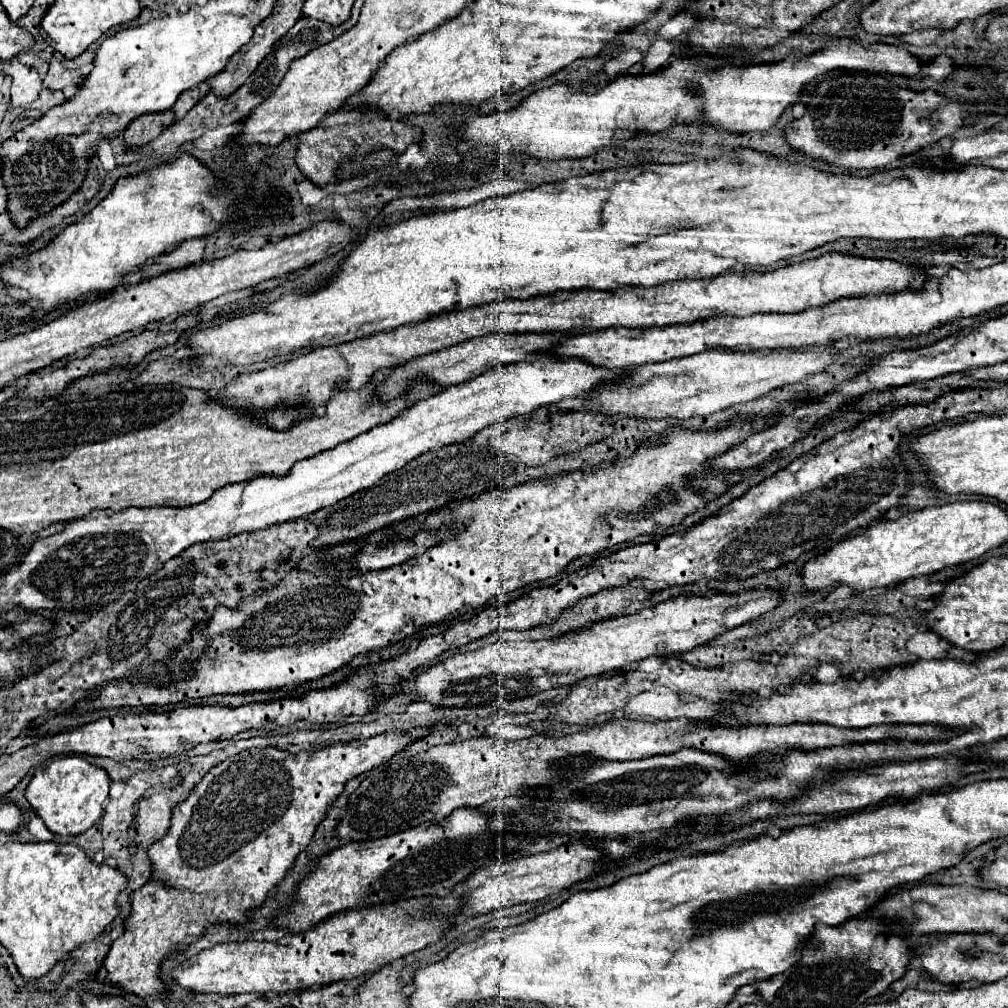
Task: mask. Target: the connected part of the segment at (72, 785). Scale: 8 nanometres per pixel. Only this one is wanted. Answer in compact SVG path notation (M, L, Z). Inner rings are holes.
M79 755L57 757L51 763L39 767L25 789L25 799L43 819L51 833L79 835L95 825L101 817L109 797L109 775L105 769L91 765Z

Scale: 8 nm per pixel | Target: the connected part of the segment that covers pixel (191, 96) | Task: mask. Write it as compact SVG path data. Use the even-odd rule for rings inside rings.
M195 87L195 89L187 89L185 93L181 93L179 95L179 99L175 101L175 105L173 105L173 111L175 111L175 119L181 119L197 101L199 101L199 95L201 95L201 91L199 91L199 87Z

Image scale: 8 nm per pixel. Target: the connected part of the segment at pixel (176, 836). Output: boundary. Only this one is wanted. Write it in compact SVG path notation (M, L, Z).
M391 729L369 739L337 743L319 751L301 751L297 755L277 747L247 749L215 765L201 783L193 787L189 797L171 809L171 827L167 835L147 849L153 865L151 879L131 893L131 913L125 919L125 933L113 941L103 963L107 979L139 997L163 997L165 987L159 979L161 959L183 951L185 945L205 933L211 923L243 923L247 911L265 901L267 893L293 867L295 857L309 845L315 827L327 813L327 805L341 795L343 785L359 773L367 773L387 763L415 739L417 737L413 737L411 731Z

